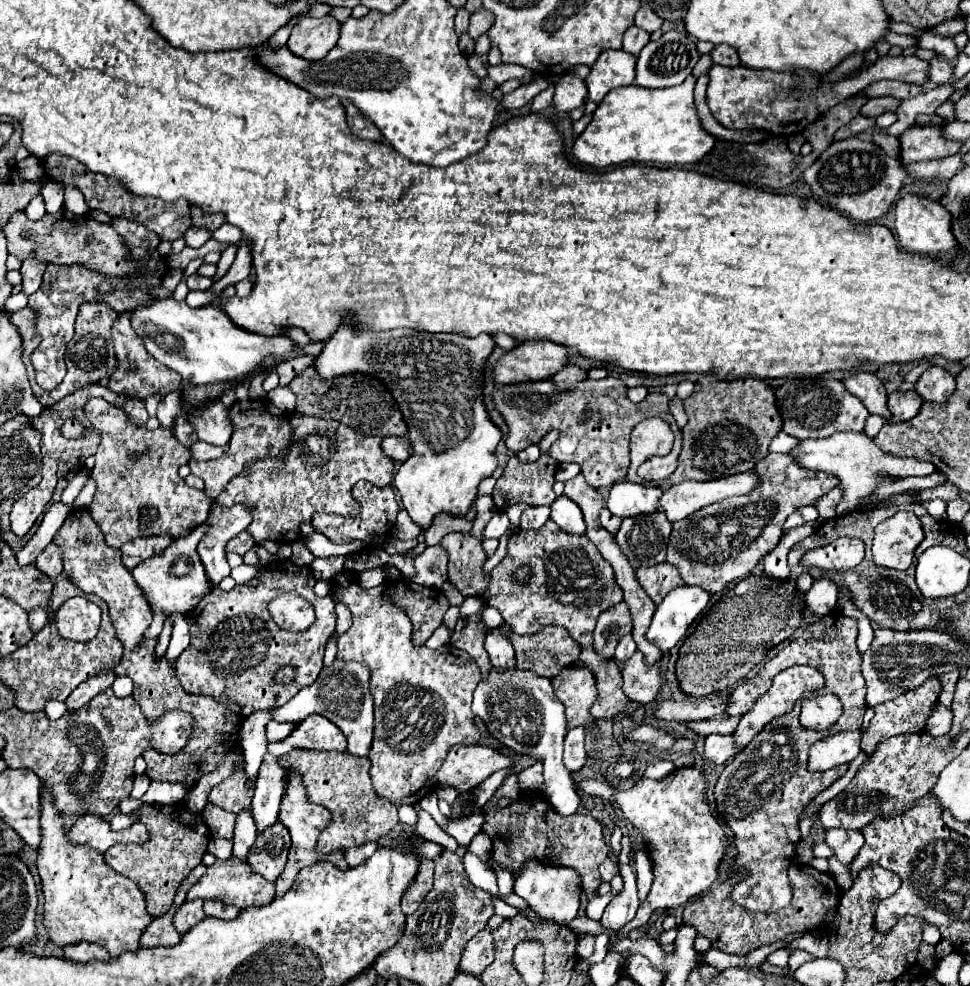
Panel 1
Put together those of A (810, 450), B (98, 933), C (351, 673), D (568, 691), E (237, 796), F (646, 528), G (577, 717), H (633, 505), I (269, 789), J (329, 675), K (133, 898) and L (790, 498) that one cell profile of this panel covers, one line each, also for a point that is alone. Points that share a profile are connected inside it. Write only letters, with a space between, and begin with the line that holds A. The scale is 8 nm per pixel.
A
B K
C J
D G
E
F
H
I
L

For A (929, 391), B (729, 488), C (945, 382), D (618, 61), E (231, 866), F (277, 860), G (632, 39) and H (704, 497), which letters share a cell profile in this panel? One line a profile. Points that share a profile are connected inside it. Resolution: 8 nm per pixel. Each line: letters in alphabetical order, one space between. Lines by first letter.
A C
B H
D
E
F
G

